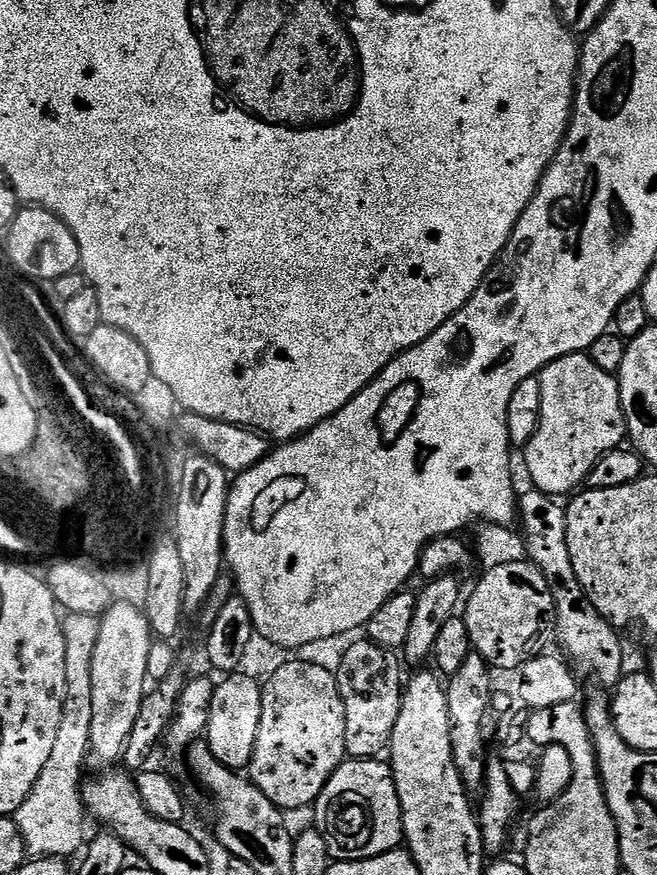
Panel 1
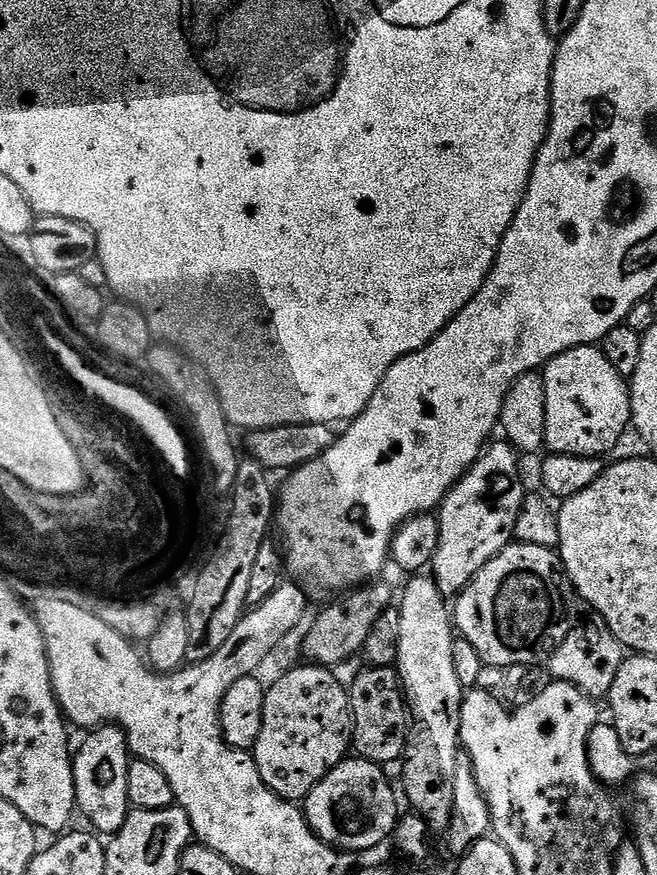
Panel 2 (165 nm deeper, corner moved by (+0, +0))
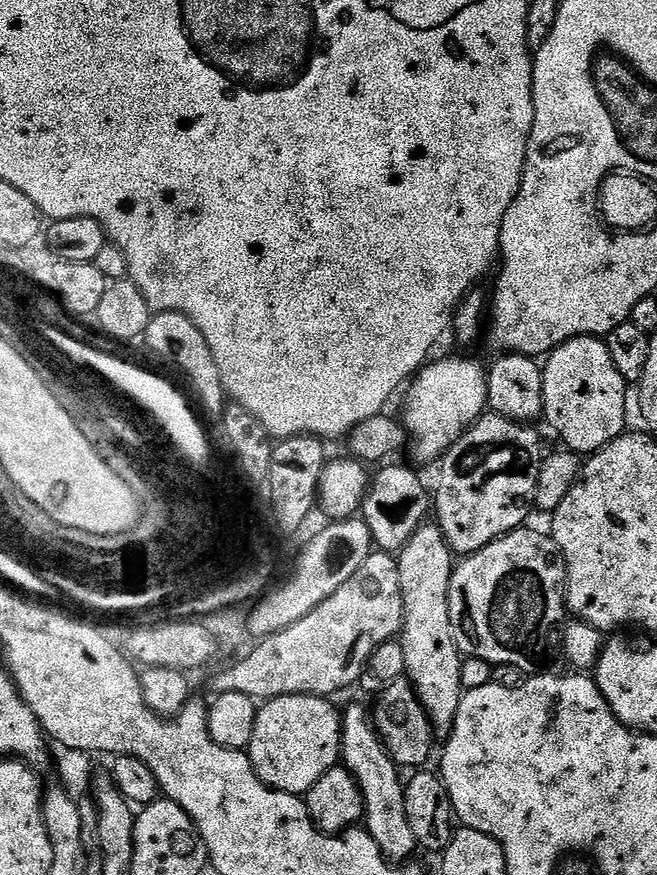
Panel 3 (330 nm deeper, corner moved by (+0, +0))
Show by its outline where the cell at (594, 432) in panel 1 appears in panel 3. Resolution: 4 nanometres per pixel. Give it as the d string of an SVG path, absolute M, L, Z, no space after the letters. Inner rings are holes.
M579 336L568 340L549 352L542 364L544 374L544 411L543 419L560 435L565 449L577 454L595 454L610 442L625 435L624 423L628 420L628 391L630 385L618 374L618 366L614 366L614 358L610 358L610 350L603 339L594 336Z

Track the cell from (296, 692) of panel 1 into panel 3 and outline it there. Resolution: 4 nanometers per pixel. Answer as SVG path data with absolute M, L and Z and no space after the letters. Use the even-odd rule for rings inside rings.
M290 694L263 701L259 705L254 722L254 734L248 743L246 755L252 762L256 777L263 784L275 792L285 792L291 796L303 797L331 768L335 768L341 763L340 729L342 716L338 708L336 712L332 703L331 699L322 696Z

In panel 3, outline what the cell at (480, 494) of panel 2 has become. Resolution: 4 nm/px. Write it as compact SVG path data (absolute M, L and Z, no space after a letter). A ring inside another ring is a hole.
M485 414L468 431L458 437L444 453L440 468L440 481L434 488L434 518L453 550L461 557L482 550L499 536L514 532L525 523L528 511L536 502L536 487L540 473L540 436L528 422L511 420L505 416Z

